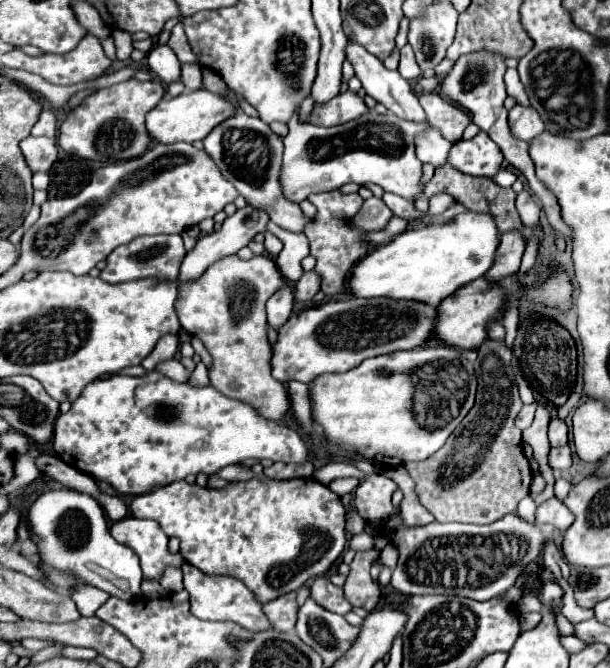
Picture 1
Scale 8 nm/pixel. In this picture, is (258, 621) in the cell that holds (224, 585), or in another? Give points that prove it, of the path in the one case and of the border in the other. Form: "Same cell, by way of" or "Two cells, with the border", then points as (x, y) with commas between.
Same cell, by way of (220, 599), (218, 610)

